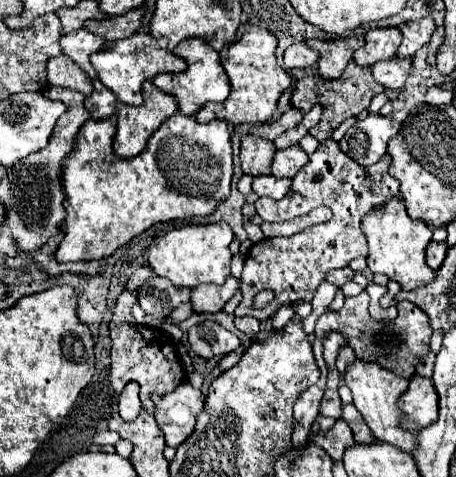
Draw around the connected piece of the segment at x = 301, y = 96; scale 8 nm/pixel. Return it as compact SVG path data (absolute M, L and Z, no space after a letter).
M353 60L347 64L347 68L343 70L341 78L339 80L325 80L319 76L317 72L317 66L309 66L309 68L301 68L301 70L295 70L293 72L295 76L295 92L291 96L291 106L293 108L299 108L303 110L303 114L307 110L311 110L313 106L321 106L323 108L323 114L321 114L321 120L315 128L311 128L311 136L315 136L317 140L329 140L333 130L347 118L351 116L357 116L361 114L363 110L369 108L369 102L375 94L379 92L385 92L385 88L381 84L377 84L371 76L371 68L363 68L363 66L357 66Z

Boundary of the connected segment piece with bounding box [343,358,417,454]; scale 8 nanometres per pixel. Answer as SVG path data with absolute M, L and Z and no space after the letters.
M359 358L353 364L347 366L343 378L345 378L347 388L353 394L355 408L361 412L361 416L363 416L365 424L371 428L373 436L381 442L389 442L389 444L401 448L403 452L411 454L417 446L417 434L411 434L411 432L407 432L399 426L401 412L397 408L397 400L399 400L401 394L407 392L409 380L395 376L395 372L391 374L385 368L379 368L379 364L371 364L369 360L359 360Z

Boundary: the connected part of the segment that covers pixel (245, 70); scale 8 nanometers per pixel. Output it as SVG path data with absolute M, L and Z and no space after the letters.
M241 24L237 30L235 44L227 44L221 54L221 64L227 70L227 76L231 80L231 94L225 102L217 104L205 104L199 108L199 114L195 114L197 122L207 124L215 118L227 120L231 124L263 124L269 122L277 114L277 100L279 96L291 86L289 74L277 64L275 58L277 38L257 24Z

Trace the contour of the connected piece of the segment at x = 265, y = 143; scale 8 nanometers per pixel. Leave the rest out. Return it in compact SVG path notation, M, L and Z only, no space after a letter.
M251 134L241 138L239 158L241 158L241 170L249 176L267 176L271 174L271 160L275 154L275 146L269 140L255 138Z

